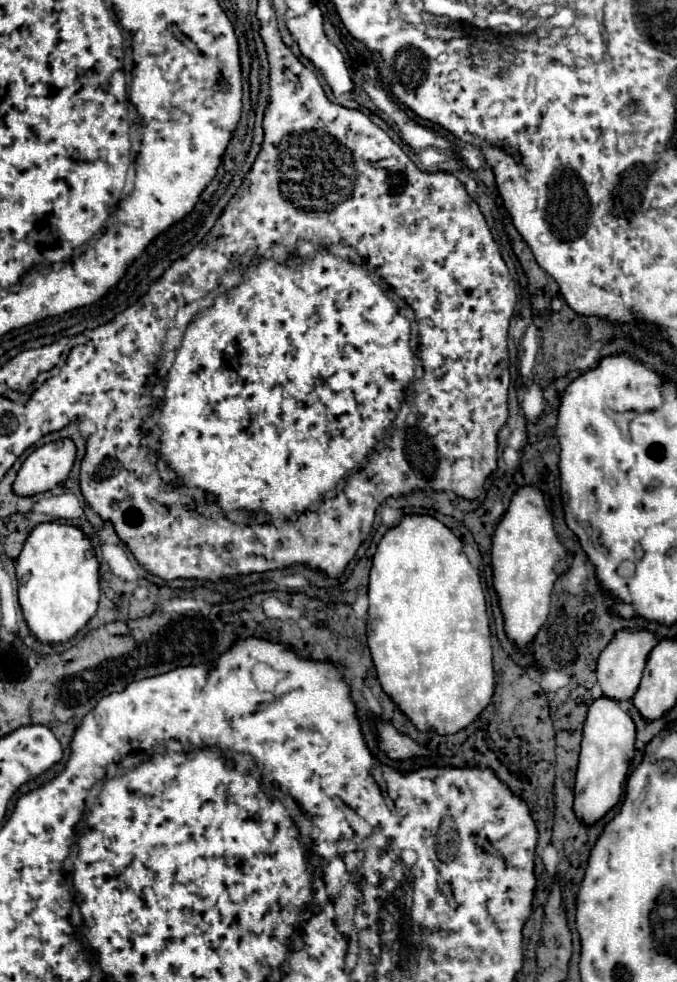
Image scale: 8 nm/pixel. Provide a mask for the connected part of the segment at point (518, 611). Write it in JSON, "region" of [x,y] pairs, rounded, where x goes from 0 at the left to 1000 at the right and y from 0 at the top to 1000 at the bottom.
{"region":[[[783,493],[765,497],[727,546],[730,599],[739,607],[739,619],[753,652],[771,658],[786,654],[789,646],[809,629],[818,591],[836,582],[842,574],[845,564],[821,548],[815,523],[804,513],[801,501]]]}

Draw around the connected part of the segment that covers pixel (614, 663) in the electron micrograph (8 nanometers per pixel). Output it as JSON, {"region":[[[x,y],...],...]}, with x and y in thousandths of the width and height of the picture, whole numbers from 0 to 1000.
{"region":[[[919,640],[907,646],[907,650],[898,654],[898,658],[883,668],[883,697],[889,701],[889,707],[904,707],[904,711],[916,711],[916,715],[936,709],[942,703],[942,697],[948,692],[948,682],[954,676],[954,668],[969,658],[969,646],[951,640]]]}

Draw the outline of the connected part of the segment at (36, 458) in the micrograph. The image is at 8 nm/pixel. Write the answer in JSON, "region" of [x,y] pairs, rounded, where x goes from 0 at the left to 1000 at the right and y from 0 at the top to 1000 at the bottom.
{"region":[[[103,446],[80,448],[50,458],[24,485],[24,503],[56,503],[97,489],[112,468],[112,452]]]}

